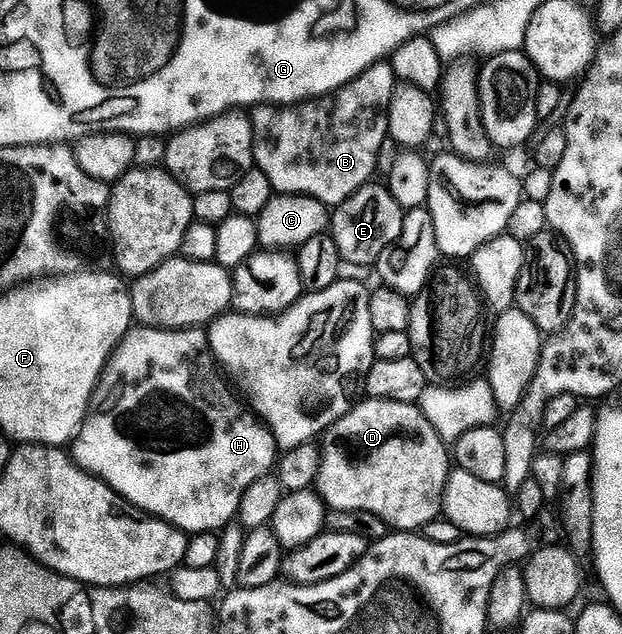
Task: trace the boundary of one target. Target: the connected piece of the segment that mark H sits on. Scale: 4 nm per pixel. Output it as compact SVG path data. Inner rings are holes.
M139 325L128 331L125 338L123 338L121 344L122 355L124 359L124 371L123 376L119 379L119 383L123 387L128 387L124 389L123 396L115 403L115 411L119 414L119 419L88 418L79 433L79 438L74 440L73 443L73 448L75 447L75 451L73 450L75 462L83 470L91 475L96 475L98 479L110 485L118 495L125 497L134 507L148 511L151 515L159 516L166 523L172 523L174 527L179 528L184 533L222 532L222 527L230 519L234 520L238 516L241 497L245 497L245 493L249 487L258 481L258 479L268 478L276 470L277 454L275 455L275 451L277 452L277 444L275 435L267 427L266 423L245 410L244 400L233 390L232 384L225 378L224 372L215 358L215 354L211 351L209 335L206 330L165 331L158 327ZM99 439L103 439L104 447L99 447Z

